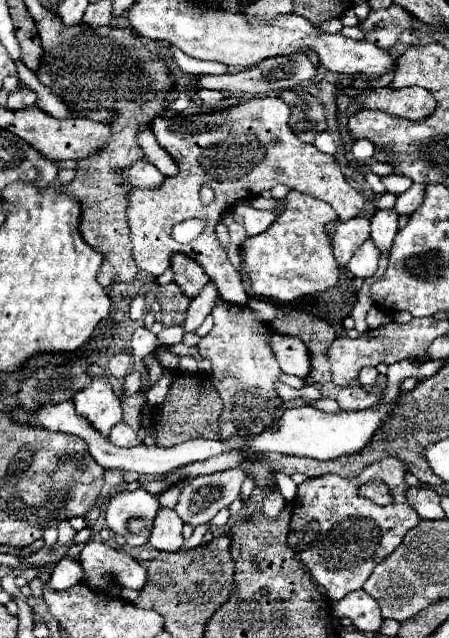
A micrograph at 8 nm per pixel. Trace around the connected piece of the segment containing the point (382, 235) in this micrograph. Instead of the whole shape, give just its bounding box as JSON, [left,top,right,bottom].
[371,209,399,253]

